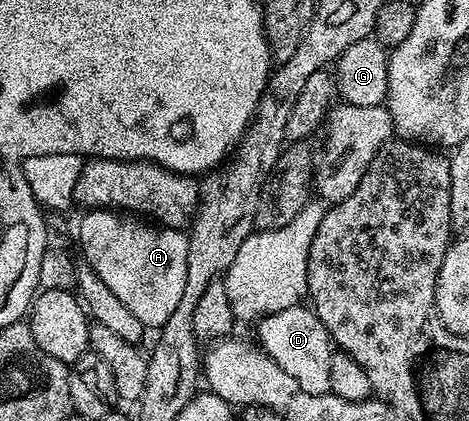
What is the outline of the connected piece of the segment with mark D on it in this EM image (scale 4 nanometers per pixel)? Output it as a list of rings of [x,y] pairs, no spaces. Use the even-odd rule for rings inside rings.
[[[300,305],[264,315],[258,320],[257,327],[258,346],[262,347],[274,363],[281,365],[281,369],[285,369],[285,373],[289,373],[293,381],[297,381],[300,389],[314,395],[326,395],[330,392],[329,371],[333,354],[331,335],[310,306]]]

